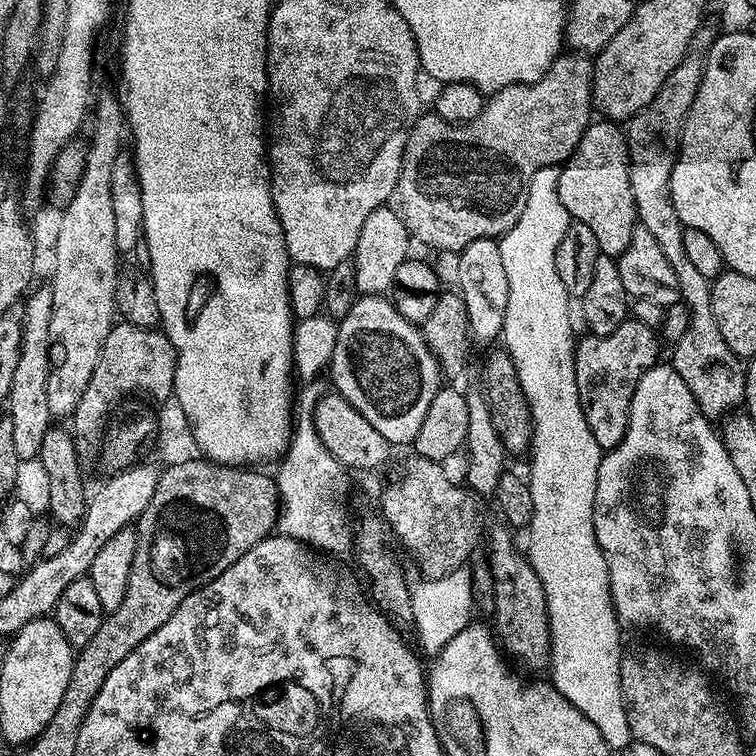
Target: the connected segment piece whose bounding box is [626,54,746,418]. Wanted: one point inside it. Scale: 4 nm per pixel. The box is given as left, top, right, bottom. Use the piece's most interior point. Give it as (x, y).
(715, 375)

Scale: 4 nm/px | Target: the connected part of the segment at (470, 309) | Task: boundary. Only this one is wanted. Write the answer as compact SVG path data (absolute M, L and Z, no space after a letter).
M478 238L458 253L456 280L460 297L466 302L466 314L470 322L470 336L480 344L491 345L501 339L506 322L506 302L510 298L510 286L506 283L506 269L502 263L502 250L495 239Z

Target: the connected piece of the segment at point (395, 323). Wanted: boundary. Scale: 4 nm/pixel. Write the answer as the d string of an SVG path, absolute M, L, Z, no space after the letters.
M384 294L361 295L350 306L350 314L339 321L331 372L335 391L392 446L415 441L426 409L442 386L440 367L424 341L423 331L402 318Z

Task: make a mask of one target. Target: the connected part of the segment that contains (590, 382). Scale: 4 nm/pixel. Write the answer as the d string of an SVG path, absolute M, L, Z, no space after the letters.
M631 318L624 320L622 326L609 336L584 334L581 340L579 337L574 362L578 398L582 402L582 414L586 414L586 426L602 450L622 442L634 390L642 374L646 374L646 370L653 368L661 359L659 343L661 341L654 329Z

